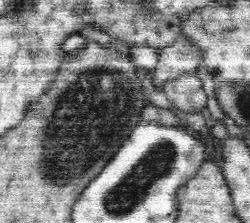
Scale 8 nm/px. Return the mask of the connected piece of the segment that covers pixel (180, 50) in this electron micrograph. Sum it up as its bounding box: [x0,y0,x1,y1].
[153,33,202,91]

